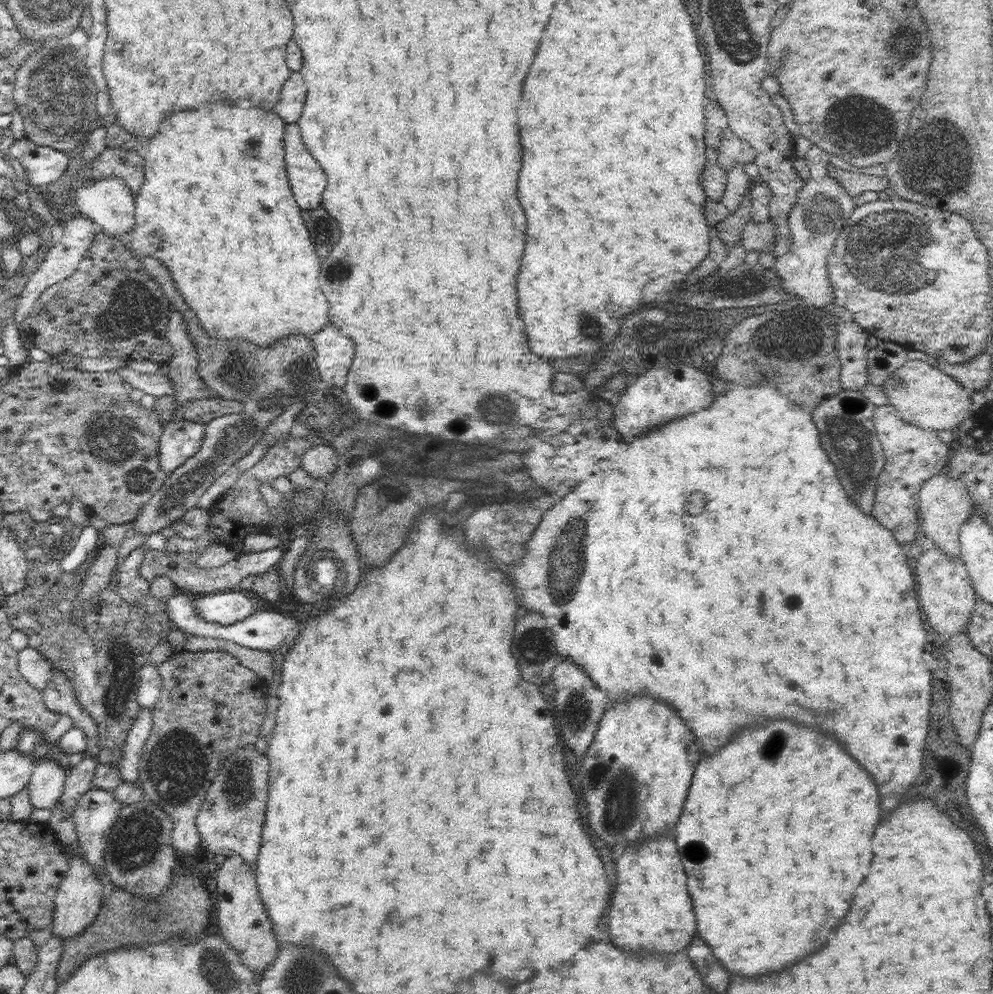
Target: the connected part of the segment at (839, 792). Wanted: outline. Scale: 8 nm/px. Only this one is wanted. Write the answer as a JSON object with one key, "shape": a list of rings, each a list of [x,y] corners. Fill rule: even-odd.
{"shape":[[[764,720],[762,726],[742,730],[728,746],[716,756],[708,756],[708,762],[700,762],[694,772],[692,788],[676,826],[676,844],[684,870],[688,874],[688,892],[692,896],[698,932],[704,942],[714,948],[712,954],[724,964],[730,974],[744,974],[748,978],[760,978],[768,972],[778,972],[794,962],[800,962],[806,954],[818,952],[828,942],[828,932],[842,920],[852,906],[852,896],[870,872],[872,862],[872,834],[880,822],[880,796],[878,788],[868,772],[832,738],[816,728],[802,728],[788,720]]]}

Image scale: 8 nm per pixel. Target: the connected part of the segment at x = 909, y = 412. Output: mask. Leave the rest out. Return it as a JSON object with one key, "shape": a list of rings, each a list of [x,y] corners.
{"shape":[[[908,359],[886,379],[883,390],[889,404],[898,409],[899,415],[910,424],[926,429],[950,430],[967,415],[973,393],[957,380],[932,367],[927,361]]]}

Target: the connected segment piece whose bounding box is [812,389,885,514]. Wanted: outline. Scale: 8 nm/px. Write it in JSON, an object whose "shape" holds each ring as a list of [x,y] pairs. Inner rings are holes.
{"shape":[[[842,389],[812,412],[822,448],[834,462],[848,498],[852,498],[862,508],[862,512],[868,514],[873,514],[878,477],[885,465],[884,449],[873,425],[875,407],[861,391]]]}

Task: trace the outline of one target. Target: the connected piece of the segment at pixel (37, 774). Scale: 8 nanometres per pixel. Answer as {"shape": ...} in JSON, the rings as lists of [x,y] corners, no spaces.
{"shape":[[[36,758],[28,793],[33,808],[52,809],[64,792],[66,770],[52,758]]]}

